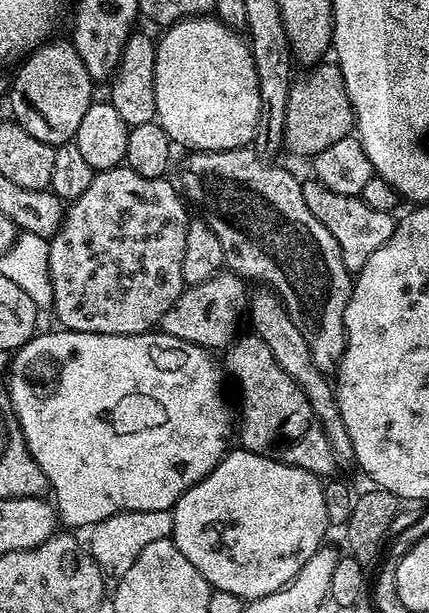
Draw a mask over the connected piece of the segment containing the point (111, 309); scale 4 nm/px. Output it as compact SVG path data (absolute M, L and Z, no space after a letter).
M127 164L97 170L86 192L65 209L64 222L48 242L51 309L56 310L61 327L91 334L144 334L159 327L162 316L170 312L174 300L186 289L182 260L190 213L181 191L168 181L167 177L138 176Z

